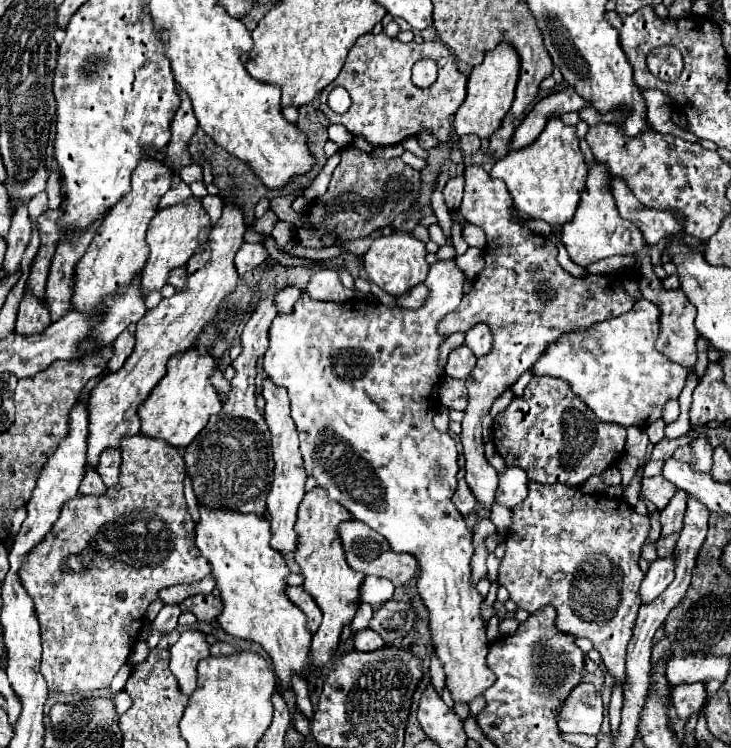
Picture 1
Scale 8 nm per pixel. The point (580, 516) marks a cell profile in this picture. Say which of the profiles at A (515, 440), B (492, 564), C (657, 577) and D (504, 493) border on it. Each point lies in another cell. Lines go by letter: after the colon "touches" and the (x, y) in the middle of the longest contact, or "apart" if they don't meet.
A: touches (553, 483)
B: touches (498, 569)
C: touches (638, 590)
D: touches (524, 498)

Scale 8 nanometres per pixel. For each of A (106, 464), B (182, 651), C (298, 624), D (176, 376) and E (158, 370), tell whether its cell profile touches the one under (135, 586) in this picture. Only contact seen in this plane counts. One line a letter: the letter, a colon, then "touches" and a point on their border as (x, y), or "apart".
A: touches (119, 471)
B: apart
C: touches (199, 551)
D: touches (162, 439)
E: touches (125, 437)

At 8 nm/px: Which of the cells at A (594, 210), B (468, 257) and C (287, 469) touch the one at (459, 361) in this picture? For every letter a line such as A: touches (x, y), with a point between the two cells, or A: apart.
A: apart
B: apart
C: apart

